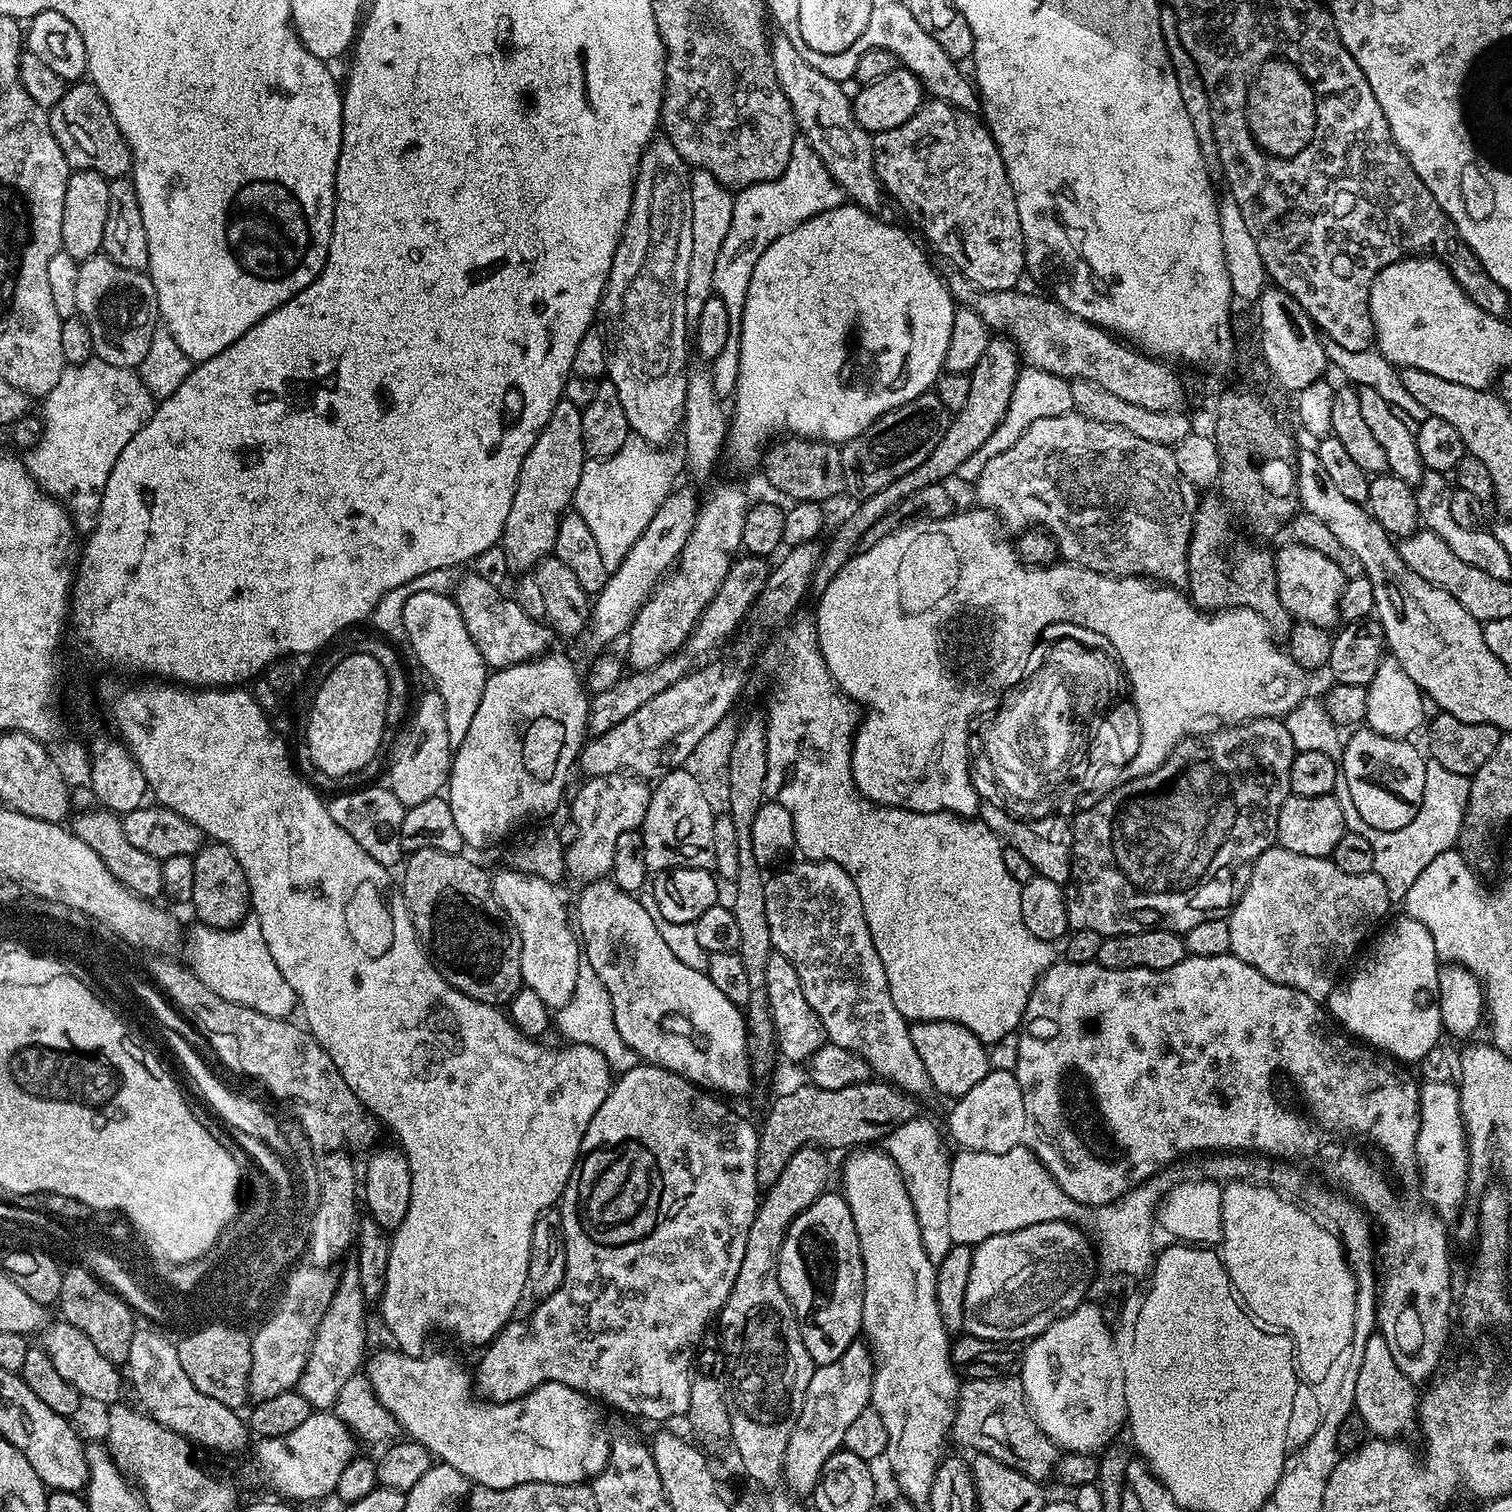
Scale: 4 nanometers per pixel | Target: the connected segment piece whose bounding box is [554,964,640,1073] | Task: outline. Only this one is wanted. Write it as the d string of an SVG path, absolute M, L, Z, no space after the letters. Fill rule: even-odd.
M582 964L579 968L575 990L572 992L570 1002L557 1011L554 1024L559 1032L566 1038L565 1041L573 1044L589 1045L597 1049L607 1058L607 1062L616 1072L625 1072L640 1062L639 1056L632 1049L625 1046L617 1027L613 1024L613 1008L610 996L592 967Z

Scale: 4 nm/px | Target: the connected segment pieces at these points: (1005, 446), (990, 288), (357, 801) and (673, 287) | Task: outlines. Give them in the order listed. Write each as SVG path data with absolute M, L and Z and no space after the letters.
M1021 367L1018 378L1014 382L1014 390L1010 394L1010 406L1006 410L1002 422L990 434L990 438L986 438L986 442L982 442L982 446L978 446L978 450L974 450L974 454L970 454L970 458L966 458L966 462L962 462L958 473L959 479L975 482L982 474L986 462L990 458L1002 454L1002 450L1010 450L1010 446L1014 446L1014 442L1018 442L1018 438L1022 438L1022 434L1031 424L1038 422L1038 418L1065 416L1070 411L1073 411L1073 407L1072 385L1069 381L1062 379L1058 374L1050 374L1046 370Z
M932 98L921 104L920 109L909 120L902 122L902 126L894 126L894 130L875 133L872 136L872 149L874 150L876 173L880 181L884 183L885 193L895 203L897 200L904 207L905 214L912 216L914 223L920 224L925 238L949 260L947 263L951 267L957 268L970 283L985 292L1006 292L1019 285L1016 283L1019 282L1020 275L1022 277L1025 275L1026 269L1024 267L1024 235L1018 218L1018 206L1014 198L1014 190L1010 186L1010 178L1006 174L1006 166L998 154L998 146L992 141L992 136L983 119L972 116L966 110L958 110L953 104L947 104L944 100Z
M360 788L357 792L329 799L327 806L330 818L334 818L334 822L338 822L338 826L342 826L342 830L346 830L346 834L350 834L350 838L354 838L354 842L374 858L374 862L389 870L395 869L396 863L396 867L401 863L405 851L400 845L400 831L406 809L398 798L394 798L391 788Z
M667 138L653 139L640 156L630 214L598 309L598 328L608 351L606 379L614 382L614 390L618 390L629 429L646 443L657 446L667 445L675 432L677 435L688 389L690 325L686 318L686 274L690 274L690 250L694 242L690 235L691 181L689 165L671 142Z

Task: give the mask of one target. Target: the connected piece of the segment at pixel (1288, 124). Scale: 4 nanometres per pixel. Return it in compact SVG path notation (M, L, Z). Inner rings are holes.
M1294 62L1290 66L1274 64L1264 72L1264 78L1256 78L1252 102L1250 102L1250 120L1254 126L1254 132L1262 140L1264 146L1268 146L1274 152L1290 154L1296 152L1308 138L1310 126L1312 126L1312 108L1314 108L1314 128L1318 122L1320 130L1320 90L1316 88L1314 80L1308 76L1304 66L1300 62ZM1264 88L1278 88L1280 92L1280 106L1264 106Z

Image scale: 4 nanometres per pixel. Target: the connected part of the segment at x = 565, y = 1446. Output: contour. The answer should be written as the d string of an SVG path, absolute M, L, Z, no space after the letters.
M399 1350L391 1351L376 1352L373 1356L371 1353L370 1359L367 1361L366 1377L372 1387L373 1394L380 1400L381 1405L394 1416L401 1429L411 1439L417 1440L422 1447L427 1448L439 1463L454 1466L454 1470L458 1470L458 1474L462 1474L473 1485L482 1488L509 1488L510 1486L529 1484L530 1482L583 1484L591 1481L592 1477L598 1475L606 1466L612 1444L610 1439L608 1440L608 1432L604 1429L604 1424L600 1421L599 1414L592 1409L593 1401L585 1393L574 1390L570 1386L562 1386L558 1382L546 1382L542 1386L535 1388L533 1392L527 1392L524 1396L520 1396L516 1400L508 1400L504 1404L495 1402L479 1402L480 1404L476 1404L477 1397L475 1395L472 1395L473 1397L467 1396L468 1388L470 1392L470 1376L460 1376L460 1371L463 1368L448 1368L448 1354L441 1354L439 1358L428 1361L428 1364L416 1364L416 1356L408 1356Z

